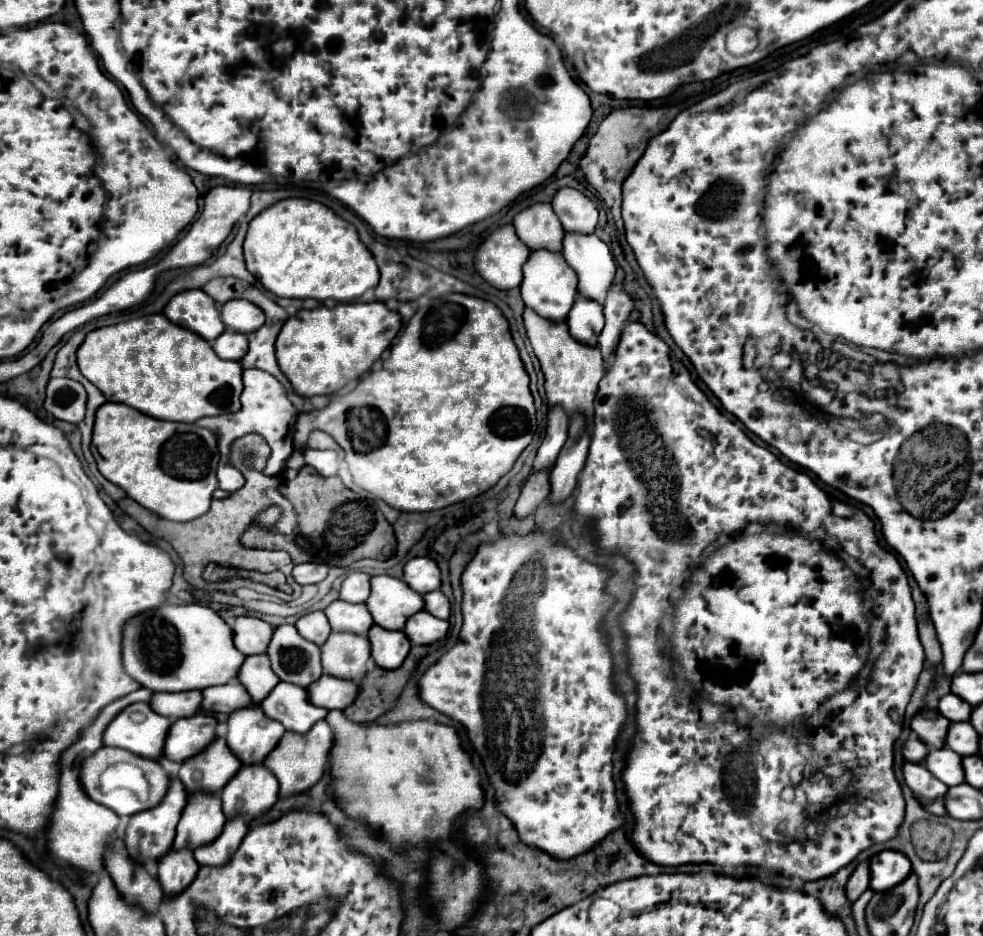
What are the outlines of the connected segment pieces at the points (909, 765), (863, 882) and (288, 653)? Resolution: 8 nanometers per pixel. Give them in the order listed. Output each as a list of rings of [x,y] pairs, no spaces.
[[[904,762],[902,774],[906,780],[906,786],[914,792],[918,802],[924,806],[924,810],[932,814],[946,814],[946,808],[942,806],[942,798],[946,794],[946,784],[938,782],[922,764],[914,762]]]
[[[860,862],[854,870],[854,874],[850,876],[848,884],[846,884],[846,894],[850,898],[850,902],[854,902],[864,890],[868,890],[870,886],[870,868],[868,868],[868,862]]]
[[[292,624],[274,628],[266,656],[276,676],[284,682],[306,688],[322,676],[320,648],[304,640]]]

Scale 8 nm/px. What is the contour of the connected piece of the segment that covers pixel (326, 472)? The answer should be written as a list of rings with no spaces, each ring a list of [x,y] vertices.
[[[304,450],[304,460],[320,476],[336,476],[338,472],[338,454],[334,450]]]

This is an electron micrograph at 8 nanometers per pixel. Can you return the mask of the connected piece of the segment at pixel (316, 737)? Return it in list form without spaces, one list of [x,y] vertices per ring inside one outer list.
[[[318,720],[310,732],[298,734],[298,732],[286,732],[278,746],[264,758],[264,764],[274,772],[274,776],[280,782],[280,796],[296,794],[300,790],[310,790],[314,782],[318,782],[324,776],[324,770],[330,760],[330,750],[334,744],[334,730],[326,720]]]

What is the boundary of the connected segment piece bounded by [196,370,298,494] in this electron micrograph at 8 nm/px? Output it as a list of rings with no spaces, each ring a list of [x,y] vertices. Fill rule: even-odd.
[[[244,370],[244,390],[242,390],[242,410],[236,414],[222,414],[222,416],[204,416],[200,420],[196,420],[198,426],[214,432],[216,440],[218,440],[218,450],[220,450],[220,464],[218,464],[218,486],[222,490],[226,490],[228,494],[240,490],[244,486],[244,476],[240,474],[240,470],[236,470],[234,466],[230,466],[228,462],[228,452],[230,452],[230,444],[250,432],[256,432],[260,436],[266,438],[266,442],[272,448],[272,456],[268,460],[268,466],[264,470],[264,474],[276,476],[286,468],[288,458],[294,452],[294,420],[296,420],[298,410],[294,408],[294,404],[288,400],[284,386],[268,372],[264,370]]]

